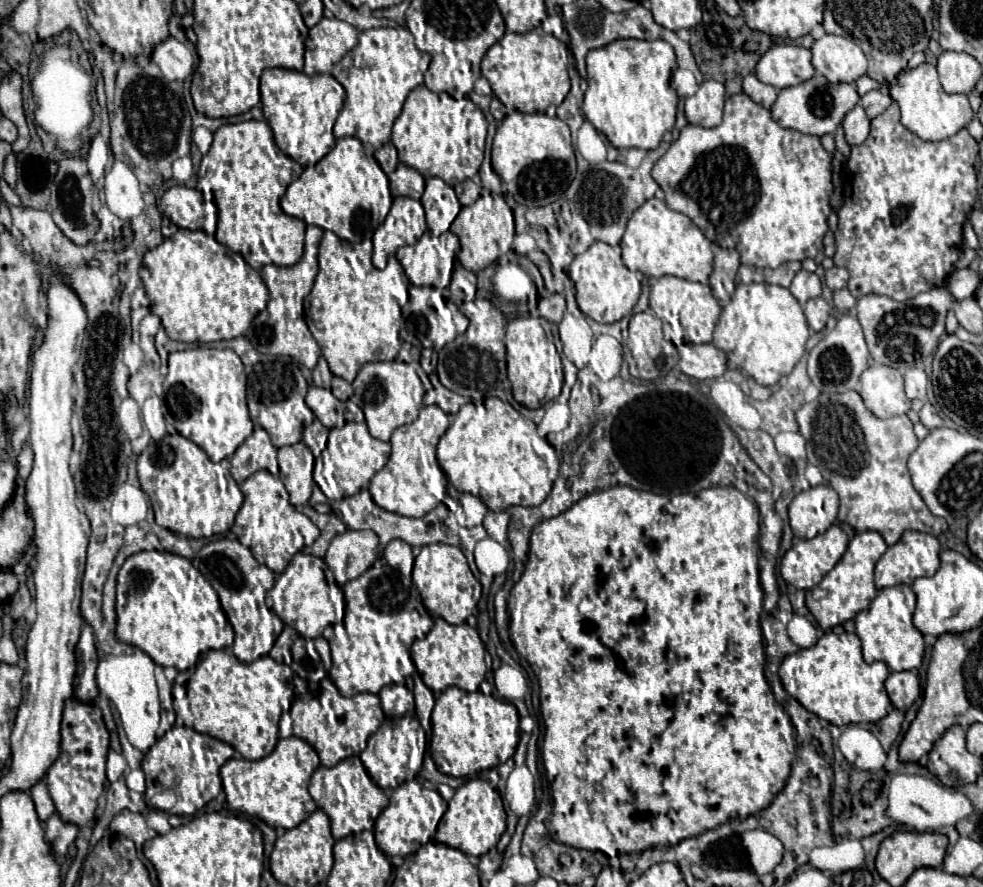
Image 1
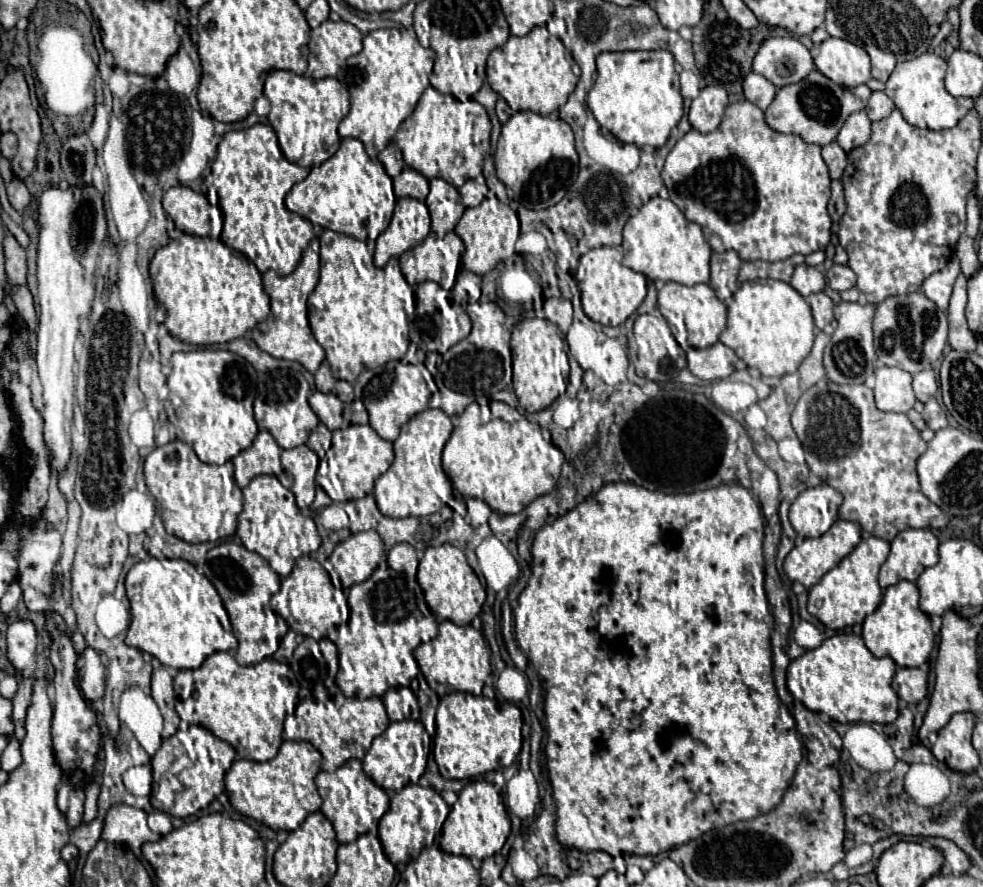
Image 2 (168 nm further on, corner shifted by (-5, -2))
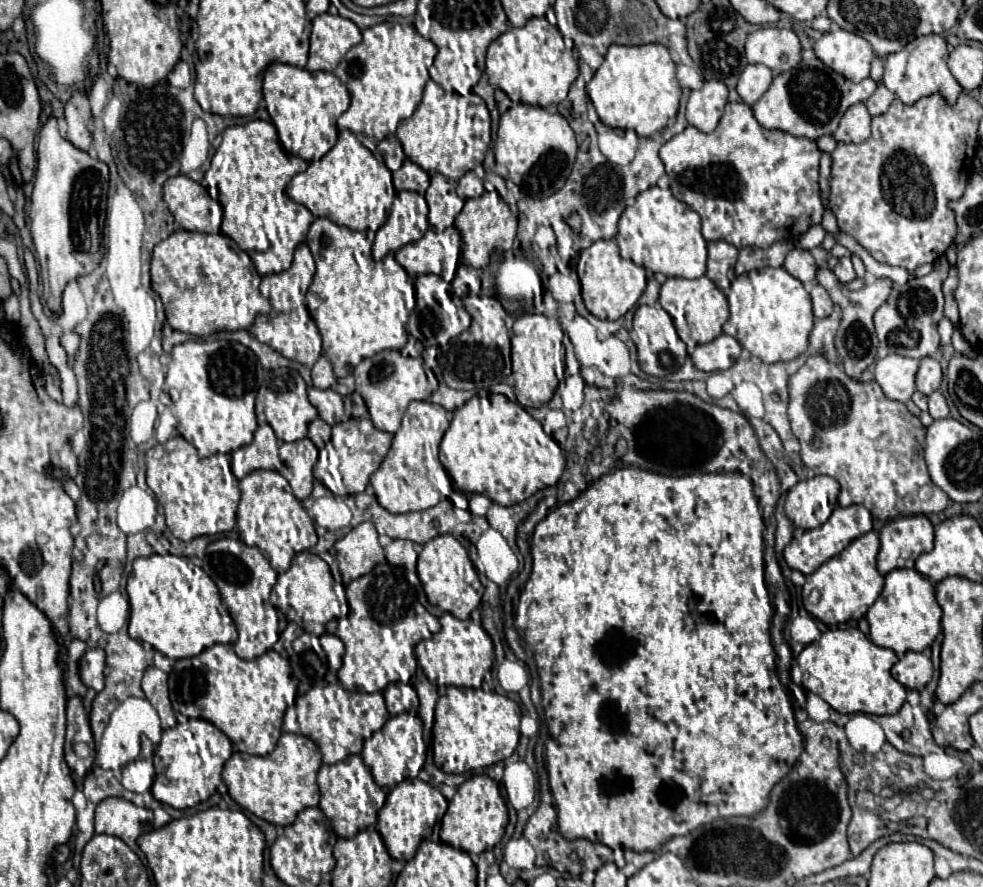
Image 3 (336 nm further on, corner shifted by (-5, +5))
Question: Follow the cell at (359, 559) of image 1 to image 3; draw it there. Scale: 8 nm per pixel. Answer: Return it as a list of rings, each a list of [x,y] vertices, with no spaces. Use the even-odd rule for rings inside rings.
[[[360,523],[348,535],[338,539],[334,545],[334,557],[344,585],[370,573],[374,565],[384,559],[384,549],[378,543],[378,531],[374,531],[374,525]]]

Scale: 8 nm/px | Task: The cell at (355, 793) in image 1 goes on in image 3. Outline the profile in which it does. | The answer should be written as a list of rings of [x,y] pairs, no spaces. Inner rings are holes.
[[[348,755],[334,765],[322,765],[318,771],[320,809],[330,819],[338,837],[354,837],[358,831],[368,829],[377,821],[378,811],[386,801],[386,792],[376,785],[370,769],[360,755]]]

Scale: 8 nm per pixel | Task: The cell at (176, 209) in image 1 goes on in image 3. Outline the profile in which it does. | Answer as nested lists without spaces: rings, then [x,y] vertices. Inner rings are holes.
[[[176,175],[176,177],[170,177],[166,183],[164,183],[164,203],[168,205],[168,209],[172,211],[176,223],[186,229],[186,231],[197,231],[200,233],[219,233],[223,218],[223,211],[218,201],[213,200],[208,191],[192,181],[190,177],[186,175]]]

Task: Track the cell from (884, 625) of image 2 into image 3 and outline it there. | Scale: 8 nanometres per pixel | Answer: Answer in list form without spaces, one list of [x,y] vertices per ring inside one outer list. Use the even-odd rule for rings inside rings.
[[[916,569],[890,571],[890,575],[886,575],[886,583],[880,597],[866,613],[872,643],[878,647],[892,649],[896,655],[904,655],[906,651],[920,653],[930,647],[936,635],[940,633],[940,617],[942,609],[936,603],[934,585],[924,575],[918,575]]]

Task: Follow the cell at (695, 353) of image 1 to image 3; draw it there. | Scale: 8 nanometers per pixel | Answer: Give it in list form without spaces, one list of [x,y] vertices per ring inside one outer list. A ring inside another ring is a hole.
[[[720,335],[710,343],[704,345],[696,345],[692,357],[692,363],[696,369],[712,373],[712,371],[722,371],[722,369],[730,369],[734,365],[734,361],[740,357],[740,343],[730,337],[730,335]]]

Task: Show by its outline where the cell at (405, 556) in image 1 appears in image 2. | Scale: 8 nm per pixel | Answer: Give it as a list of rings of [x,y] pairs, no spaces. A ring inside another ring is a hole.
[[[396,544],[388,552],[388,566],[392,570],[404,572],[406,578],[416,577],[419,565],[419,559],[416,558],[416,552],[410,544]]]

